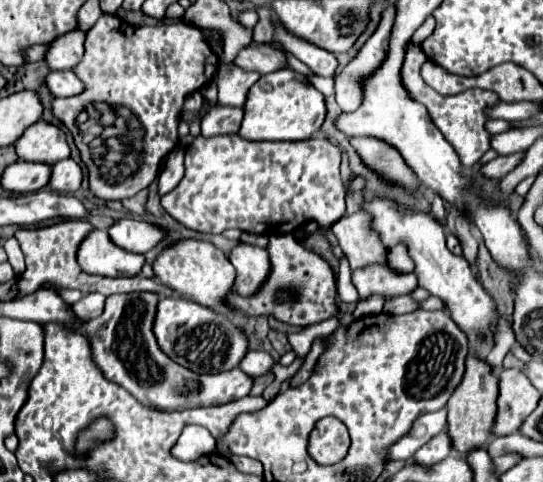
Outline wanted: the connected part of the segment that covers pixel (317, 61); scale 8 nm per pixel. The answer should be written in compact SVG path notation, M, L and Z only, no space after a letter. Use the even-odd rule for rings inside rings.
M273 20L275 22L275 40L281 42L293 56L297 56L303 64L307 64L307 68L317 74L317 76L333 76L335 74L335 68L337 68L337 60L331 52L327 50L321 50L293 34L289 34L281 24L279 20Z

